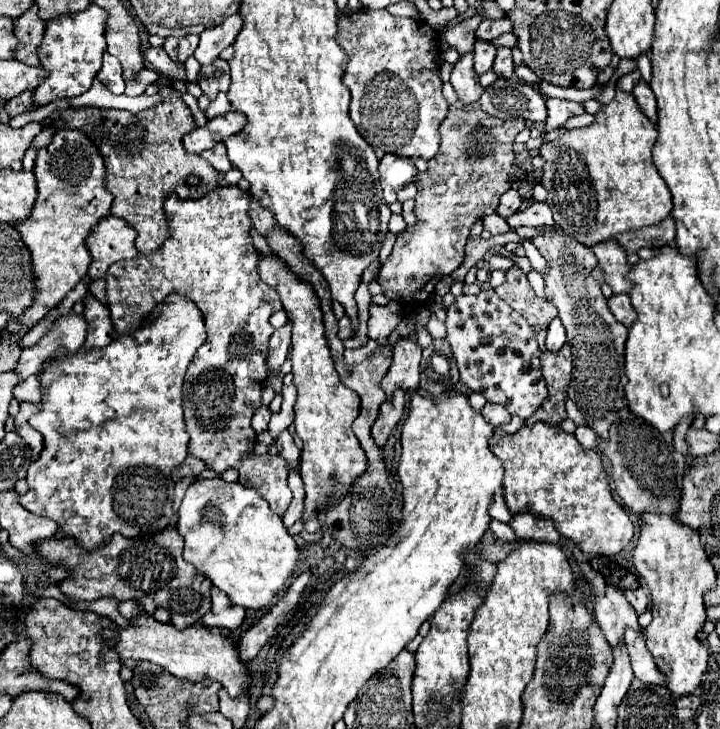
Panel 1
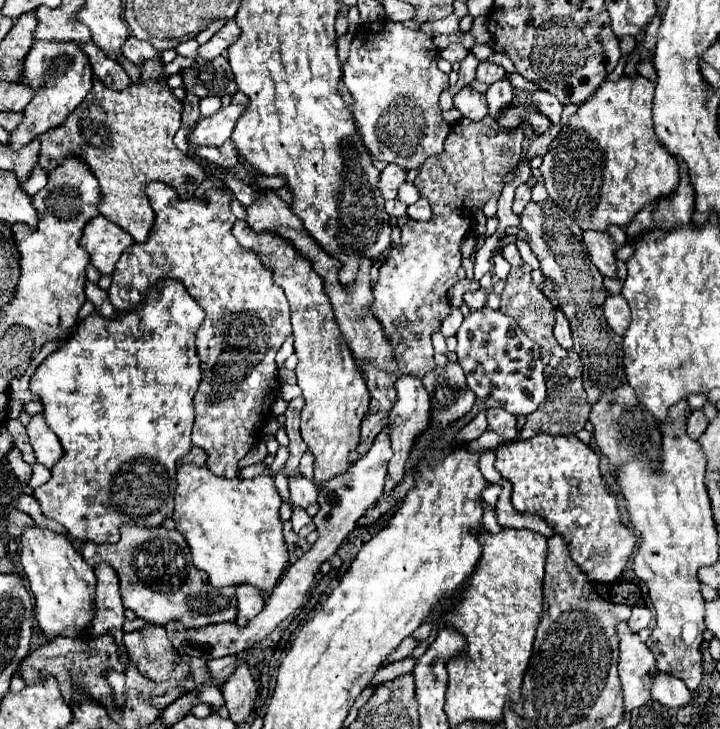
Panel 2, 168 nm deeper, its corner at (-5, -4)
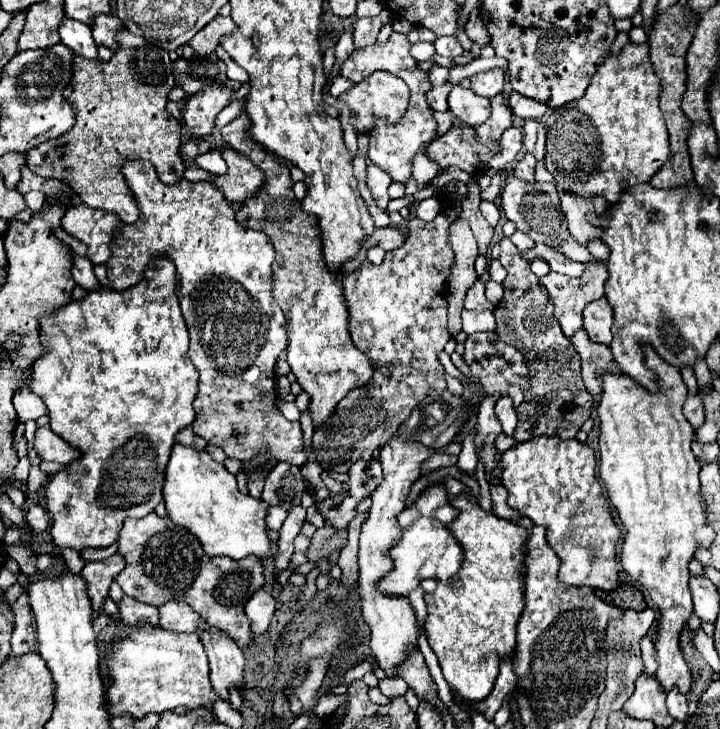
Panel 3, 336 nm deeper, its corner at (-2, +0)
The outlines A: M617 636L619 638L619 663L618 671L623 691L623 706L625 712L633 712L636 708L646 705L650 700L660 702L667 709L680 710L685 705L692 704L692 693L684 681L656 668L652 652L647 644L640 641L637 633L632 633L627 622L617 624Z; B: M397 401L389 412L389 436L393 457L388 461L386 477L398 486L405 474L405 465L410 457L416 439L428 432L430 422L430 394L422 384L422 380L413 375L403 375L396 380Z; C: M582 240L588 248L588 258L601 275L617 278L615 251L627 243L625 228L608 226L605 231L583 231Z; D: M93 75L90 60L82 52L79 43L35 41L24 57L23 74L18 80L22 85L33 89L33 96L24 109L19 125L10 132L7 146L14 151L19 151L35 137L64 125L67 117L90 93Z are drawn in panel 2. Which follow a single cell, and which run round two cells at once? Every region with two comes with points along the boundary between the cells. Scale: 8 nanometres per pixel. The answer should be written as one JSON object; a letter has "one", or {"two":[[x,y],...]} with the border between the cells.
{"A":{"two":[[658,671],[652,677],[650,693],[653,699]]},"B":"one","C":"one","D":"one"}

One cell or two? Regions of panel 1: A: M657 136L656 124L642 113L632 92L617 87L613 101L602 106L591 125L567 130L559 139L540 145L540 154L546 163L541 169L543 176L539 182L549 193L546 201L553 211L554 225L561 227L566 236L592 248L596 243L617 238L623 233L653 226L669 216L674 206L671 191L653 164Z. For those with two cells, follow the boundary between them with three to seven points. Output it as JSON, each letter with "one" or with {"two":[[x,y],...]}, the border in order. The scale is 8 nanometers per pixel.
{"A":"one"}

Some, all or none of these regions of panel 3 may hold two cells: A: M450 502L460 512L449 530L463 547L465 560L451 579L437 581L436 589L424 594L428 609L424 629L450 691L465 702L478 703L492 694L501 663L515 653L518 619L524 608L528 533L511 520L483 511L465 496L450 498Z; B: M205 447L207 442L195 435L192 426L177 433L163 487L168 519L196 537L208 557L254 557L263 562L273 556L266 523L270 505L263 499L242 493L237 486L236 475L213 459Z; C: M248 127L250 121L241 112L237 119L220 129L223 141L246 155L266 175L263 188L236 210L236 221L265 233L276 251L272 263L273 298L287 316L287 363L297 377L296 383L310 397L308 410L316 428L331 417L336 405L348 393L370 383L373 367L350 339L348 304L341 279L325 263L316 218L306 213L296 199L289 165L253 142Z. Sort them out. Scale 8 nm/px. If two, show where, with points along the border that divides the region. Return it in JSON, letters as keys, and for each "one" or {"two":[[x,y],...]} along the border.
{"A":"one","B":{"two":[[176,442],[190,446],[204,451]]},"C":"one"}

